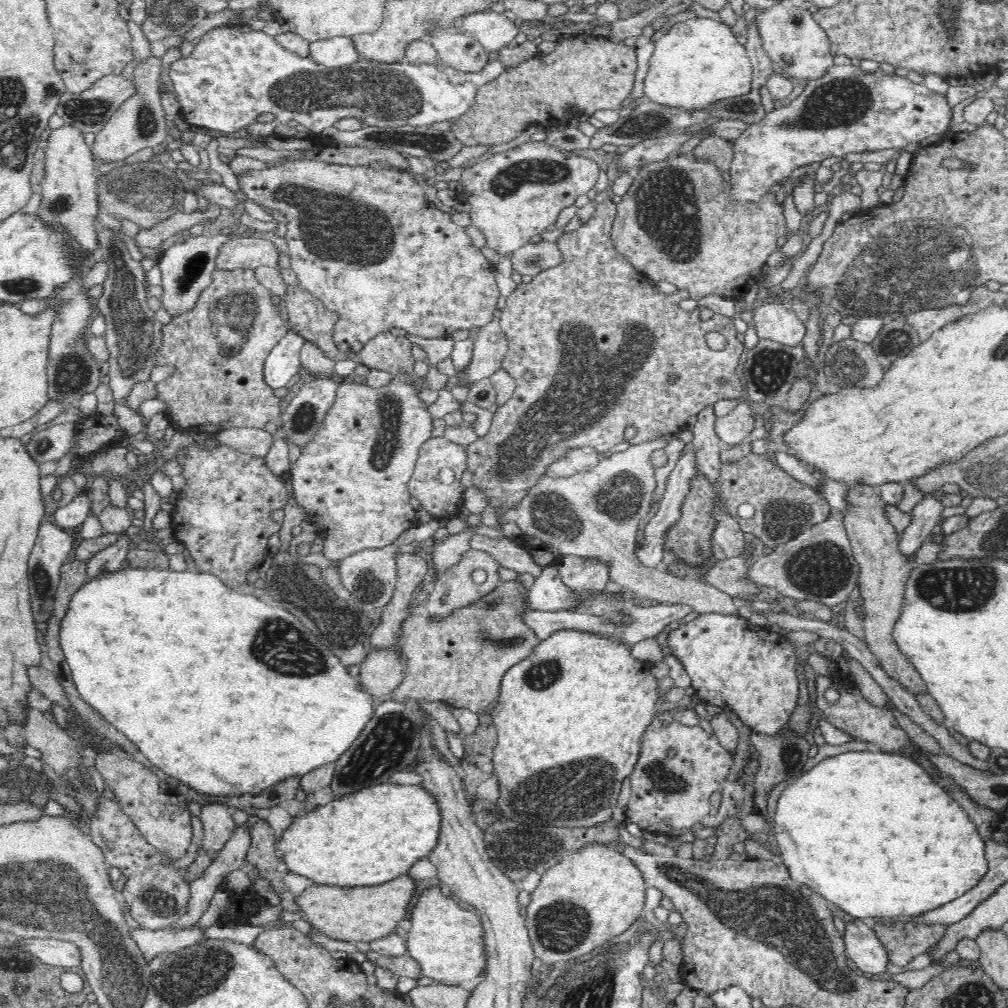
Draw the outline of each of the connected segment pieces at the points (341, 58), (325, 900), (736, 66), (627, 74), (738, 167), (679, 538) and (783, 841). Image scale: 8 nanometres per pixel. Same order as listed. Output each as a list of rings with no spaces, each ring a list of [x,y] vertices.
[[[330,37],[307,41],[307,56],[316,64],[328,67],[346,66],[357,58],[349,37]]]
[[[400,874],[380,884],[368,886],[308,884],[300,894],[295,894],[292,902],[296,904],[308,926],[312,926],[328,938],[346,940],[354,944],[356,941],[369,942],[384,936],[387,932],[394,932],[396,922],[405,916],[405,908],[412,892],[415,892],[414,888],[407,874]]]
[[[695,13],[694,16],[676,20],[664,29],[666,31],[662,36],[653,42],[644,76],[643,91],[647,98],[658,103],[686,106],[688,109],[696,107],[698,110],[706,102],[748,90],[753,77],[753,64],[750,54],[734,36],[730,25],[718,18]]]
[[[587,33],[564,40],[555,45],[546,56],[526,59],[479,86],[470,108],[455,120],[454,134],[464,145],[494,146],[510,142],[527,129],[534,129],[534,124],[539,128],[548,128],[568,123],[571,116],[585,118],[594,110],[619,109],[622,102],[630,96],[636,66],[634,48],[624,43],[612,43],[607,38]]]
[[[852,63],[840,65],[833,64],[824,76],[806,82],[806,86],[802,88],[802,92],[800,92],[796,98],[792,98],[789,104],[786,104],[786,106],[783,107],[778,105],[773,112],[767,113],[764,120],[760,123],[749,125],[748,128],[744,128],[744,130],[740,132],[740,136],[731,142],[732,156],[730,157],[730,162],[728,162],[728,174],[726,174],[726,180],[723,180],[723,200],[727,202],[725,206],[734,202],[738,204],[759,203],[766,194],[770,193],[774,184],[778,184],[782,179],[784,180],[784,178],[789,176],[790,172],[803,163],[808,165],[812,162],[820,162],[828,157],[842,156],[842,154],[847,152],[864,152],[890,147],[894,148],[894,146],[906,146],[906,144],[912,142],[922,142],[922,140],[933,134],[943,135],[948,131],[948,121],[950,120],[950,116],[952,116],[952,109],[950,109],[951,106],[952,105],[948,105],[944,96],[936,96],[933,92],[928,90],[924,84],[906,80],[897,74],[886,74],[880,68],[875,72],[866,72]]]
[[[700,475],[694,477],[682,506],[682,516],[667,535],[667,546],[674,550],[678,560],[690,565],[703,563],[712,557],[708,534],[713,522],[709,517],[708,497],[709,488],[703,478]]]
[[[874,748],[867,750],[846,750],[838,754],[828,754],[812,764],[808,770],[800,772],[790,782],[783,782],[774,798],[774,804],[768,808],[770,834],[776,842],[776,850],[788,869],[788,875],[800,884],[809,886],[814,892],[822,895],[829,902],[838,903],[840,907],[856,915],[858,918],[868,918],[870,915],[911,915],[918,911],[936,906],[949,898],[960,894],[972,885],[972,880],[978,880],[980,874],[986,870],[983,859],[984,842],[976,832],[975,826],[968,820],[968,816],[951,796],[948,796],[927,774],[926,771],[907,756],[898,752],[880,751]]]

